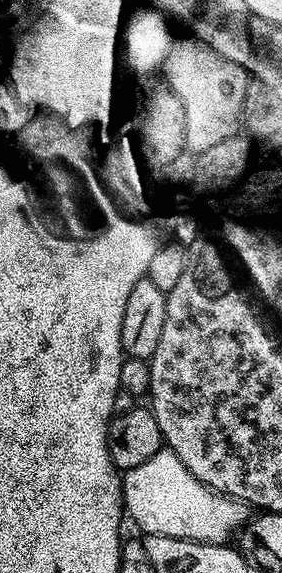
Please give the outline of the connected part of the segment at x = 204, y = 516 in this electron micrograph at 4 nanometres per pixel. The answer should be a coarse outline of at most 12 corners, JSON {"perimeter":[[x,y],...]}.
{"perimeter":[[170,449],[122,468],[143,535],[222,543],[248,504],[207,487]]}

